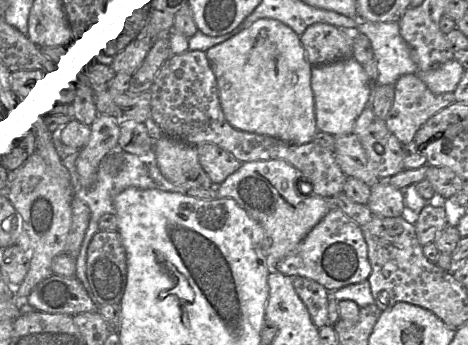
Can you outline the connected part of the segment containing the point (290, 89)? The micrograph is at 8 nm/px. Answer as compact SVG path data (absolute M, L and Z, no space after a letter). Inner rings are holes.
M271 18L237 25L221 42L209 45L203 53L215 77L223 114L233 128L296 145L313 141L318 129L311 88L312 65L307 59L299 35L289 26Z

